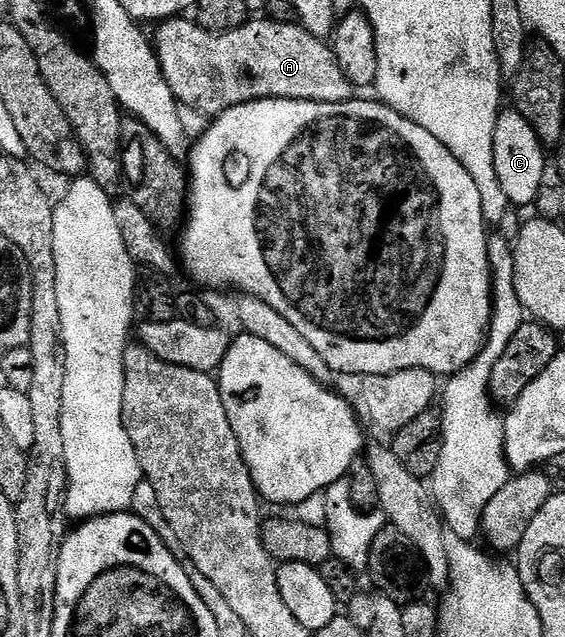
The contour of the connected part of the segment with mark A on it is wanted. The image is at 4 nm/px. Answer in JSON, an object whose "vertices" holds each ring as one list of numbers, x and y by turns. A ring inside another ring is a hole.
{"vertices":[[171,18,157,25,158,40,153,41,160,70,179,105,200,110,207,118,217,118,229,108,253,100,315,100,321,104,343,104,355,99,356,89,340,70,333,47,327,41,308,34,301,24,281,24,269,18,251,18,236,30,209,32,193,19]]}

